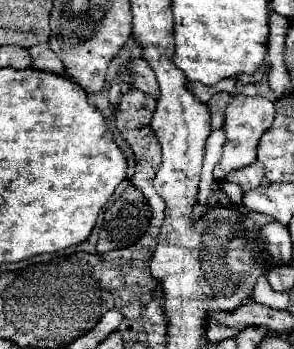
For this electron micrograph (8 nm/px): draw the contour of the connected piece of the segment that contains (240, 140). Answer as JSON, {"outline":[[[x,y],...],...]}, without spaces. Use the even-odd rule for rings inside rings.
{"outline":[[[237,95],[237,97],[231,99],[231,103],[229,103],[229,107],[225,111],[225,125],[223,125],[223,129],[227,131],[227,141],[223,145],[223,157],[221,157],[221,161],[213,169],[215,179],[223,179],[229,171],[235,171],[239,167],[251,165],[257,159],[255,157],[257,141],[271,127],[273,115],[275,115],[275,107],[265,97],[259,97],[259,95],[255,95],[255,97]]]}

